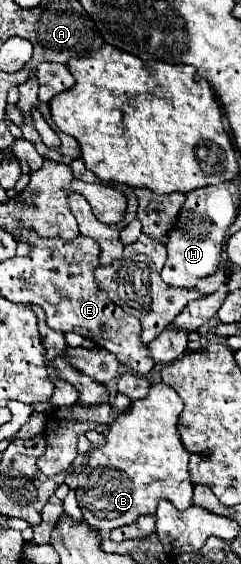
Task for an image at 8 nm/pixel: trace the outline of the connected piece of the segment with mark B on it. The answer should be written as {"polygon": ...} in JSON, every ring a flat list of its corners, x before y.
{"polygon":[[154,383,146,395,146,399,140,399,138,403,132,403,132,407,122,413,114,423,110,423,106,431,106,445,92,449,88,457,88,465,82,467,78,473,78,505,84,513,84,521,98,529,98,531,112,531,116,527,126,527,136,523,142,515,154,515,158,501,164,497,178,509,192,507,192,481,188,475,188,451,180,441,176,421,182,413,182,399,178,393,166,385,166,383]]}

